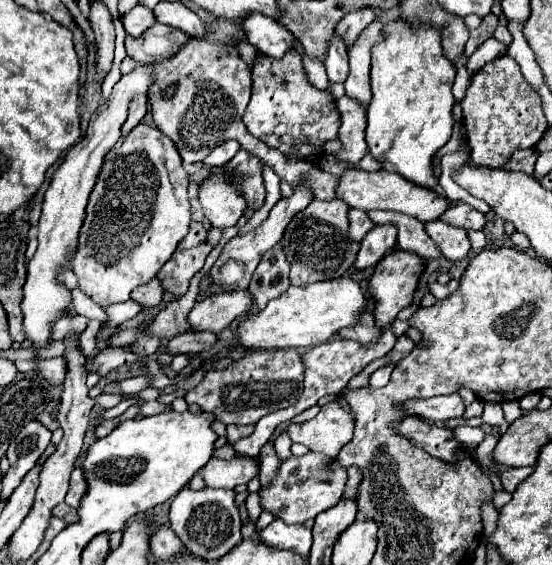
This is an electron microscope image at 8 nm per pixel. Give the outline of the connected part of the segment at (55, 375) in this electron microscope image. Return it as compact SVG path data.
M50 358L50 360L18 360L16 367L19 372L28 372L28 367L34 367L34 370L38 371L46 382L52 386L52 388L60 388L64 384L64 378L66 378L66 372L68 372L68 364L66 364L66 358Z

